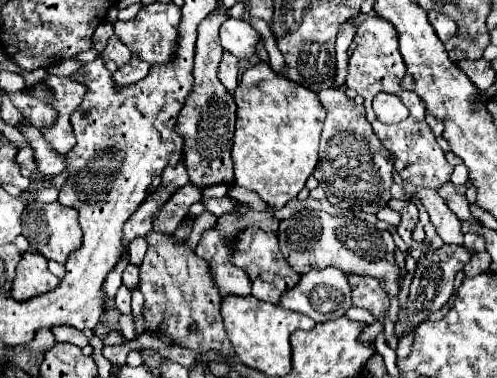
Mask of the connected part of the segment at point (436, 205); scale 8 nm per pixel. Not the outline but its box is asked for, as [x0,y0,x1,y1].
[403,182,463,244]

